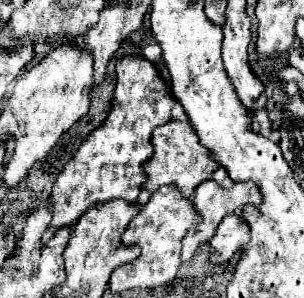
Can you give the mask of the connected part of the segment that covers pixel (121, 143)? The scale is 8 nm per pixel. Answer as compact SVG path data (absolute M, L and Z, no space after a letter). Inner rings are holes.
M124 57L116 63L116 91L112 99L112 111L106 121L94 129L80 145L74 159L66 163L58 175L50 203L52 223L42 235L42 243L48 243L58 229L74 229L78 219L96 203L108 203L112 199L136 201L146 183L142 163L152 155L152 131L158 125L170 121L170 109L174 97L156 67L144 57Z

